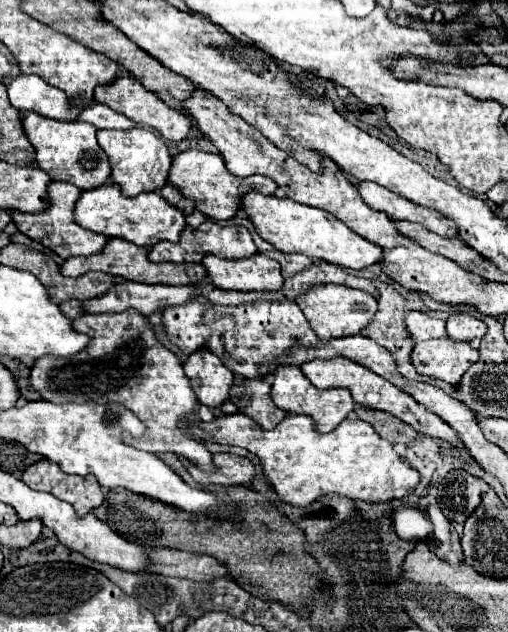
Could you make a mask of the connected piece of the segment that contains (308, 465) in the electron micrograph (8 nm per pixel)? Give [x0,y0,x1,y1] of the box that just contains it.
[187,412,419,508]

